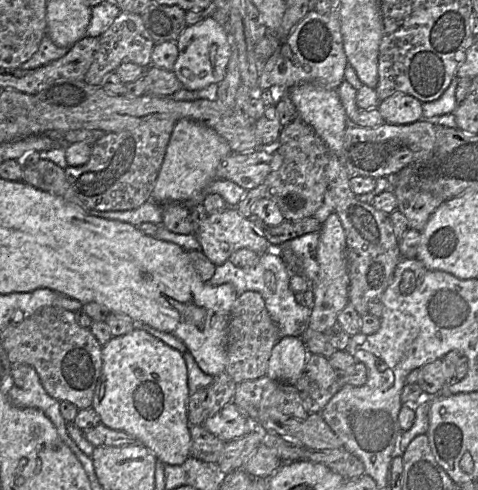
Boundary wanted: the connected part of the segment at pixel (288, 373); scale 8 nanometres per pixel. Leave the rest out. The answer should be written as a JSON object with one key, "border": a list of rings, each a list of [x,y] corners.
{"border":[[[300,337],[281,338],[272,349],[267,376],[273,380],[295,385],[310,354]]]}

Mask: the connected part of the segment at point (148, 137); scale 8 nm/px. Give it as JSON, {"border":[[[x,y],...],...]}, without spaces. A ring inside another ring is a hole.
{"border":[[[156,115],[133,129],[108,132],[96,140],[87,163],[64,168],[78,198],[98,211],[132,210],[151,200],[176,121],[172,115]]]}

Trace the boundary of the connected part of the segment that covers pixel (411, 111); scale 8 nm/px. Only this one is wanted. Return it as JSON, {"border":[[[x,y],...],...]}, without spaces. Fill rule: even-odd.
{"border":[[[401,92],[381,101],[378,110],[385,123],[390,124],[411,124],[423,118],[422,102]]]}

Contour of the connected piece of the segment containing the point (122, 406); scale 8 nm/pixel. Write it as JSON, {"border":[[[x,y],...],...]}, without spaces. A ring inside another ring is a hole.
{"border":[[[135,328],[125,335],[112,336],[102,346],[102,367],[93,395],[92,409],[99,415],[100,423],[131,435],[165,465],[181,465],[190,456],[191,436],[187,417],[189,394],[183,354],[148,332]]]}

